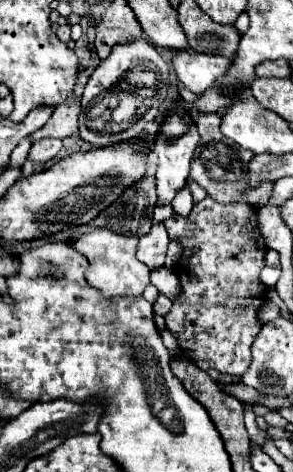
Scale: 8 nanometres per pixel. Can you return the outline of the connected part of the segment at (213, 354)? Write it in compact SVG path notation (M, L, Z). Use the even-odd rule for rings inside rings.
M205 197L201 203L195 203L189 217L173 213L165 221L167 233L173 241L183 245L179 263L175 265L175 275L179 279L181 293L173 299L173 307L165 317L169 331L177 337L183 351L191 351L191 357L201 369L217 369L227 375L243 375L251 363L251 343L261 329L261 319L257 317L259 307L265 303L267 285L259 281L259 273L265 267L267 245L259 231L257 207L247 203L229 203L219 205L215 199Z

